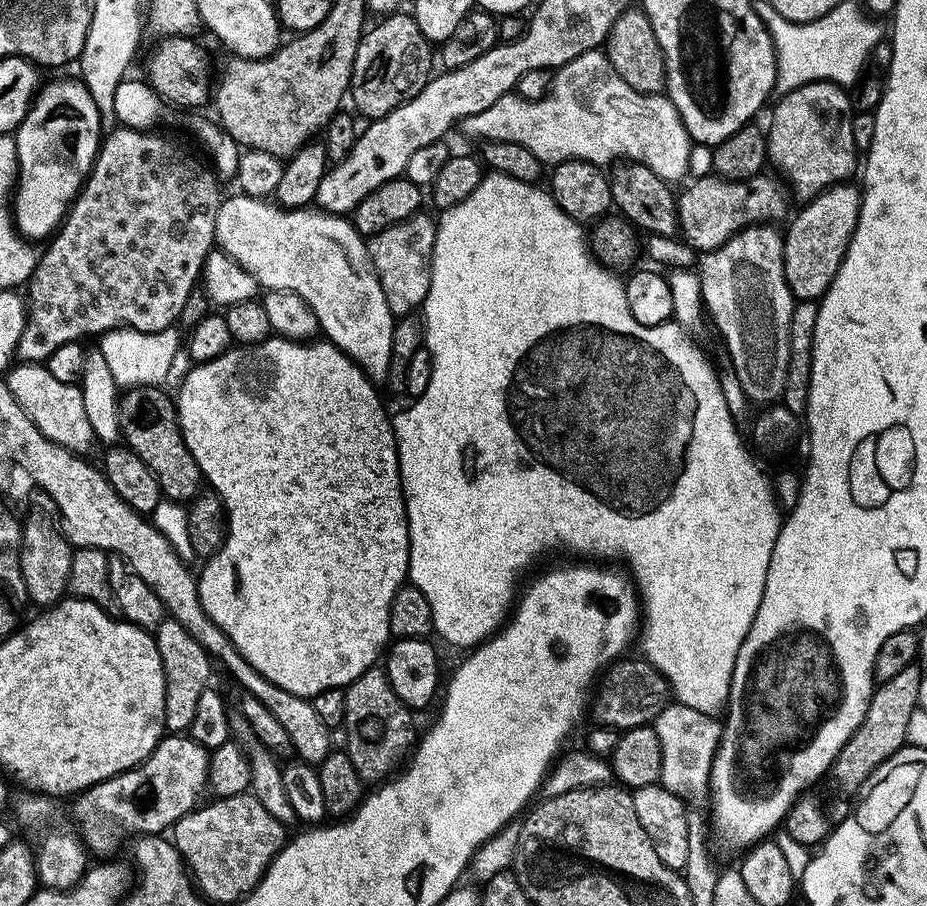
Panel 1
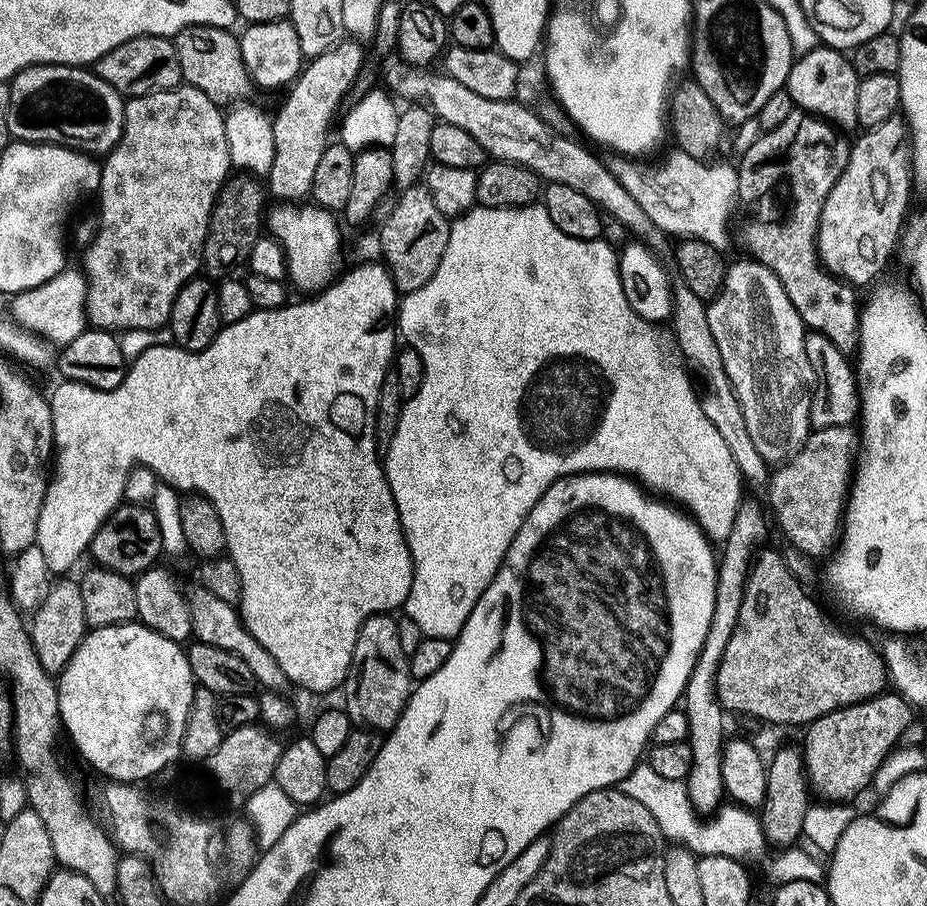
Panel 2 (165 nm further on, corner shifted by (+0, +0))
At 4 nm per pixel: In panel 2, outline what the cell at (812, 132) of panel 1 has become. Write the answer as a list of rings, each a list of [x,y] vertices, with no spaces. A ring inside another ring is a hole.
[[[817,46],[812,52],[803,53],[793,63],[788,75],[786,91],[799,111],[827,120],[841,133],[849,134],[848,132],[857,131],[860,128],[858,86],[861,79],[851,59],[843,51],[827,46]]]

